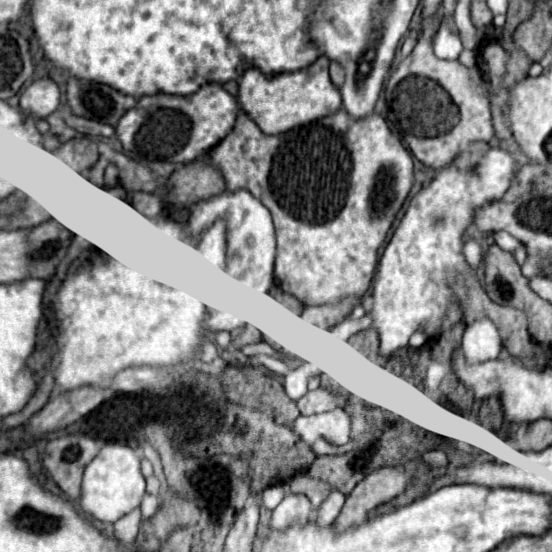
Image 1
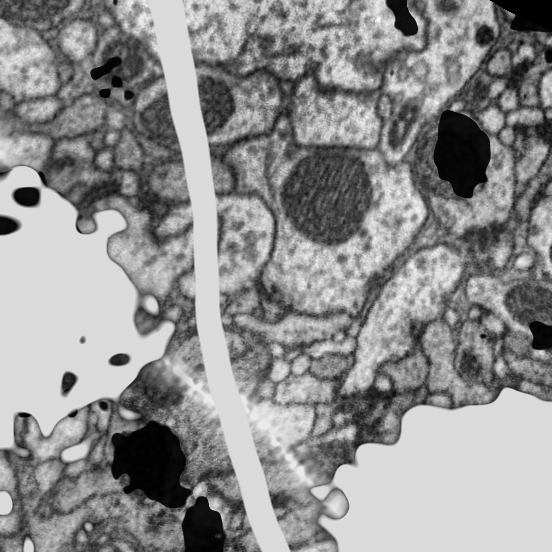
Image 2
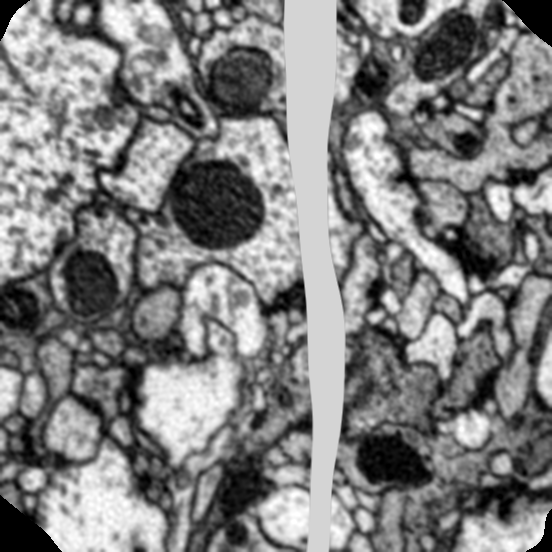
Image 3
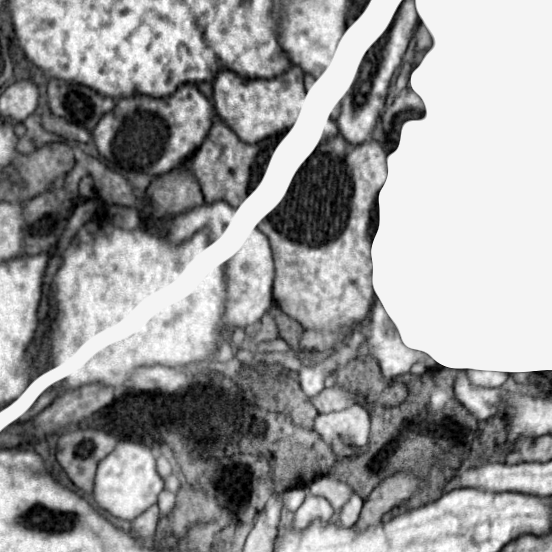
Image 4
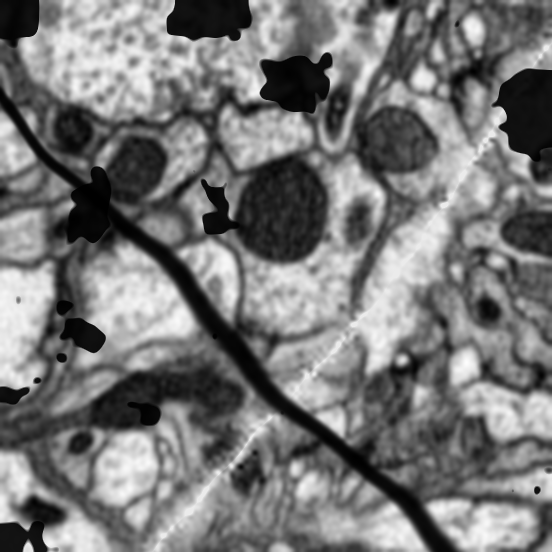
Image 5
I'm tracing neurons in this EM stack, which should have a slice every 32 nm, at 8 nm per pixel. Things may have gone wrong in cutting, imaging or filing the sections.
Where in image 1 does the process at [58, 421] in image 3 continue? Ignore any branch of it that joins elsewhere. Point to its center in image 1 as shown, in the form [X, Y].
[1, 259]

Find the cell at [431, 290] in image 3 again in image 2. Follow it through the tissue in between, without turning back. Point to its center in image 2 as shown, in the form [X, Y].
[306, 388]

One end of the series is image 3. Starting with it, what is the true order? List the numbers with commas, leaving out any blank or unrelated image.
3, 2, 5, 1, 4

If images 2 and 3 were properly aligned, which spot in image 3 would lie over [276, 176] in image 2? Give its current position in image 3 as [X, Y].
[178, 241]

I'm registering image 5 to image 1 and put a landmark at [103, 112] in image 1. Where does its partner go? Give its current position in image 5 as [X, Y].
[80, 142]

